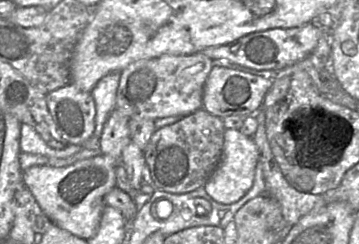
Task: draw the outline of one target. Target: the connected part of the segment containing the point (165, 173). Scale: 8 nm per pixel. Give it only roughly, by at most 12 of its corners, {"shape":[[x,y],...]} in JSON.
{"shape":[[203,107],[155,130],[156,188],[203,187],[220,164],[222,118]]}

